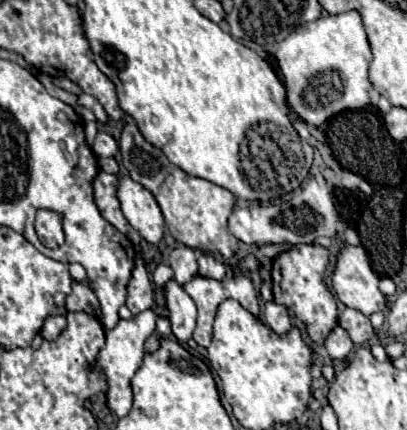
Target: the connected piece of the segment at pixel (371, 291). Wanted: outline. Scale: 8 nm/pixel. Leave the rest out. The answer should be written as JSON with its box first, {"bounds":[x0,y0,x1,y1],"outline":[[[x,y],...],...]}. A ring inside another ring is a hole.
{"bounds":[331,244,387,316],"outline":[[[345,244],[337,254],[335,270],[331,274],[331,288],[335,296],[347,306],[371,316],[385,310],[387,298],[377,288],[377,274],[371,270],[363,246]]]}

